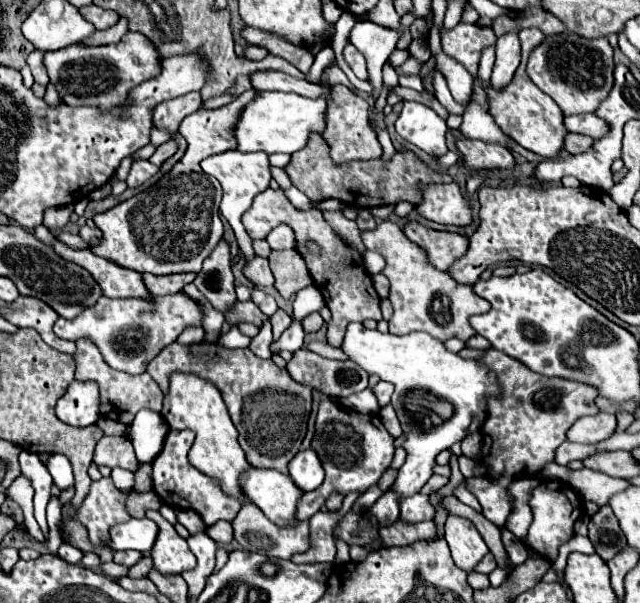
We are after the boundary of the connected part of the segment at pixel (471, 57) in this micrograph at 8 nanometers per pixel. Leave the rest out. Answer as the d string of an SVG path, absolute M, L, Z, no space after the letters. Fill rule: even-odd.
M459 23L455 29L441 29L441 45L443 53L457 59L473 77L477 75L477 65L481 59L481 51L495 43L495 33L491 27L477 27Z

